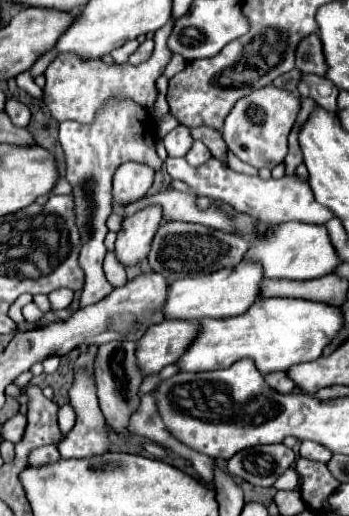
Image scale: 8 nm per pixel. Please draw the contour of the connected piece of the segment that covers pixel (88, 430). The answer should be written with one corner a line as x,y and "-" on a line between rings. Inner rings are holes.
77,371
75,373
75,383
69,391
69,403
73,405
75,413
77,413
77,423
75,427
65,435
65,441
61,445
57,445
59,453
63,459
75,457
89,457
89,455
99,455
105,453
109,449
109,439
107,439
107,429
105,429
105,419
101,415
101,409
97,405
97,393
95,393
95,381
93,377
89,377
85,371

